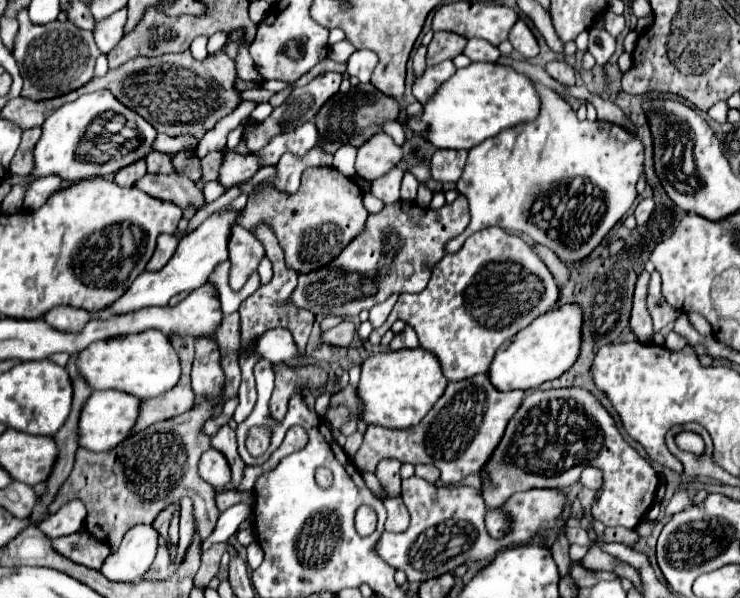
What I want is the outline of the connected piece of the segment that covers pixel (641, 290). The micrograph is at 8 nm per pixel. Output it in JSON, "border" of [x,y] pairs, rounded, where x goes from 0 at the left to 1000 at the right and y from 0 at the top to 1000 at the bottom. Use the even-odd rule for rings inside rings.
{"border":[[[870,452],[862,462],[859,472],[859,485],[857,485],[857,512],[854,512],[854,532],[851,532],[851,548],[857,552],[857,559],[862,562],[862,569],[868,575],[881,572],[881,535],[878,535],[878,522],[873,512],[873,492],[876,492],[876,472],[878,472],[878,458]]]}

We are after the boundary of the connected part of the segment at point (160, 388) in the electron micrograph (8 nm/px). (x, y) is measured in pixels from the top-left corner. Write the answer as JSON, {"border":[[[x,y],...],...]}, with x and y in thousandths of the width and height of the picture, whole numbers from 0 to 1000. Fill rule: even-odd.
{"border":[[[195,552],[189,559],[170,559],[127,572],[108,589],[105,619],[111,619],[122,649],[127,652],[165,652],[192,669],[232,652],[243,635],[241,592],[235,589],[230,569],[214,552]]]}

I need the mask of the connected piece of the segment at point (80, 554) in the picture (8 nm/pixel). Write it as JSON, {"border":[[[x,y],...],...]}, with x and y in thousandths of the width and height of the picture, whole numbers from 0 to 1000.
{"border":[[[116,886],[105,890],[105,893],[73,900],[70,910],[73,910],[73,920],[81,923],[84,930],[89,930],[97,940],[111,943],[116,950],[127,950],[127,953],[135,953],[141,936],[149,926],[146,910],[138,910],[127,896],[119,896]]]}

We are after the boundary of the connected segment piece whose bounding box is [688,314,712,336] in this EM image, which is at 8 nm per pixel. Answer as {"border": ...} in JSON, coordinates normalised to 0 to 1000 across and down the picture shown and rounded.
{"border":[[[930,525],[930,532],[932,532],[935,545],[938,545],[938,548],[941,548],[949,562],[962,559],[962,548],[959,548],[959,542],[951,535],[951,528],[943,528],[943,525]]]}

